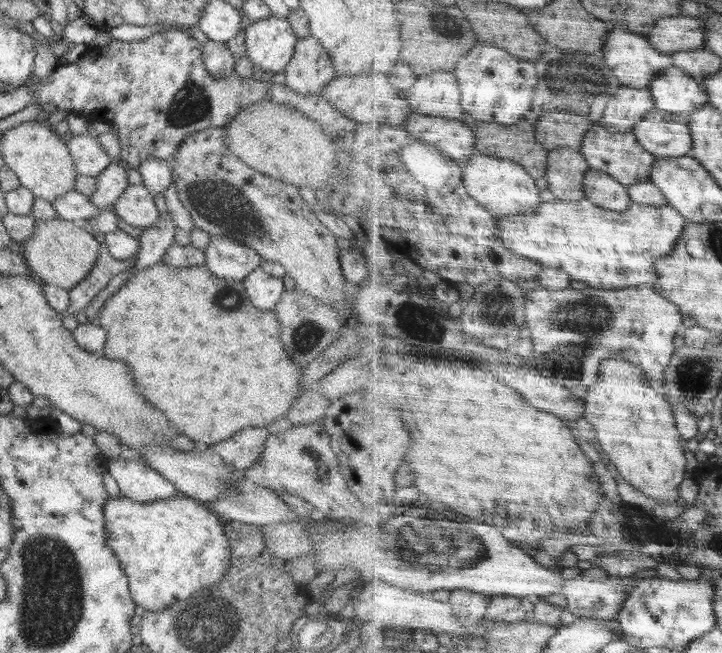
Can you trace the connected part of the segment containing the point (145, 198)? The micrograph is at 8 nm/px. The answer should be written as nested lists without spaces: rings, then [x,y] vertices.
[[[142,183],[128,185],[116,199],[114,212],[128,225],[142,230],[152,227],[159,219],[154,195]]]

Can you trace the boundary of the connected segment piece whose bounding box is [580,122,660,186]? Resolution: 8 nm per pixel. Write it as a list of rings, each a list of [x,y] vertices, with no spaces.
[[[600,122],[595,123],[594,128],[586,134],[584,146],[580,151],[586,155],[592,169],[607,172],[629,186],[638,182],[652,181],[652,168],[660,160],[660,156],[640,143],[635,132],[612,132]]]

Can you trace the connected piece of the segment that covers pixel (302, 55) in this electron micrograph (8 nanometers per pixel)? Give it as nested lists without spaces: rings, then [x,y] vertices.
[[[312,36],[296,40],[284,74],[285,84],[300,96],[320,95],[324,86],[338,75],[328,51]]]

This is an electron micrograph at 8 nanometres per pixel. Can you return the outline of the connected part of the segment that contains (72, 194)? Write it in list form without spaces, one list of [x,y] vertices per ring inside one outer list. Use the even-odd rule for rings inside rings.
[[[76,190],[60,194],[60,198],[52,200],[52,205],[62,220],[72,223],[82,224],[101,213],[89,196]]]

